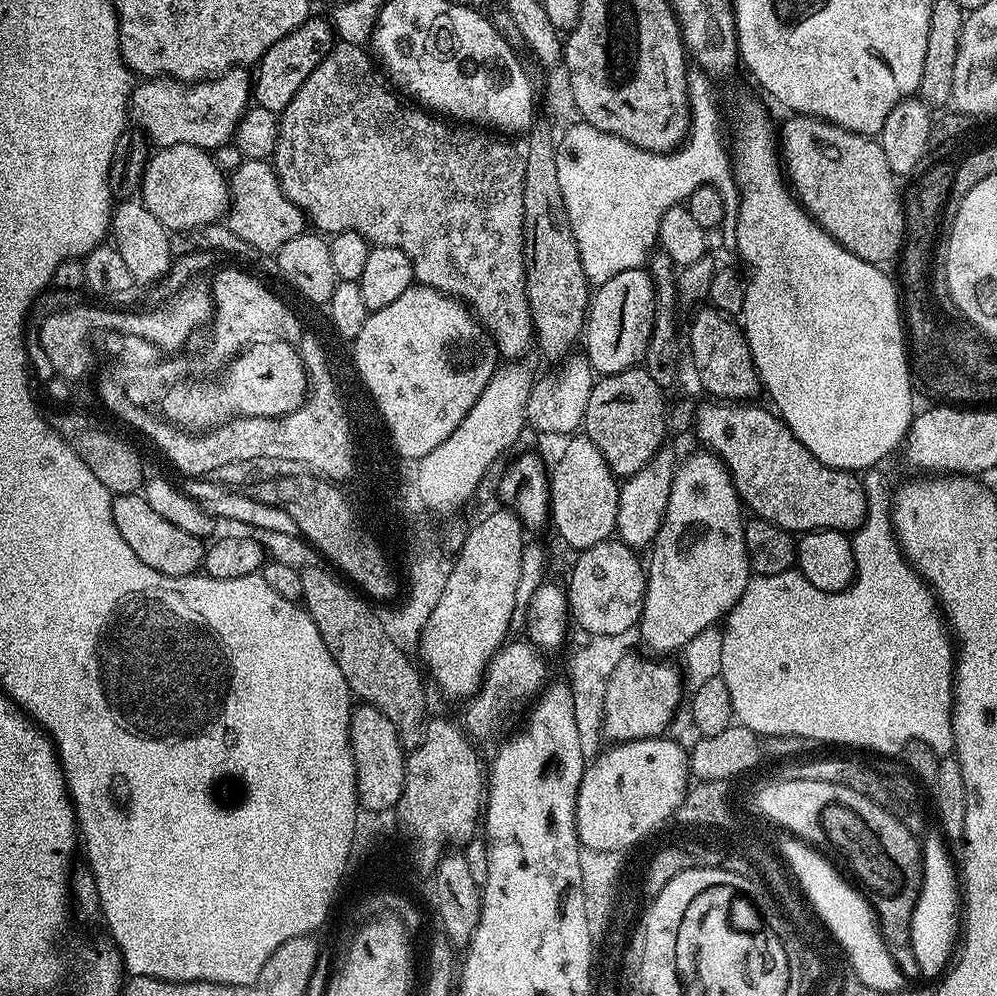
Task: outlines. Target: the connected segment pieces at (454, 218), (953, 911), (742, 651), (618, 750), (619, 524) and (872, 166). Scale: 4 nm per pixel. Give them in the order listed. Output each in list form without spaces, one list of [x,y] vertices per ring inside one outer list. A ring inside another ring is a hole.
[[[333,43],[332,48],[322,58],[322,62],[314,66],[310,78],[306,78],[306,82],[298,86],[298,94],[290,98],[290,106],[286,106],[286,110],[279,113],[276,150],[270,160],[276,169],[276,177],[286,198],[290,198],[294,206],[302,209],[307,223],[317,233],[335,234],[354,230],[362,234],[362,238],[366,238],[369,245],[402,250],[402,254],[406,254],[406,258],[410,258],[412,263],[415,283],[425,284],[428,288],[454,296],[467,304],[476,319],[480,321],[480,325],[492,337],[493,342],[496,343],[497,353],[505,361],[512,362],[523,357],[520,355],[527,350],[528,344],[530,348],[534,340],[524,273],[524,156],[519,151],[516,153],[510,145],[495,140],[496,136],[487,131],[477,130],[472,126],[453,126],[419,107],[407,108],[391,87],[388,89],[380,85],[380,80],[376,77],[377,69],[374,67],[373,57],[364,51],[365,49],[359,44]]]
[[[932,832],[923,839],[921,847],[923,884],[915,904],[914,918],[911,919],[911,948],[924,978],[937,979],[947,969],[952,960],[954,942],[956,940],[957,943],[960,934],[958,902],[960,900],[961,903],[962,898],[958,872],[954,870],[945,845],[945,839],[939,833]]]
[[[868,470],[863,473],[864,493],[868,499],[868,517],[855,532],[851,533],[852,553],[856,563],[856,576],[852,585],[841,592],[823,592],[818,586],[808,588],[810,582],[799,570],[770,574],[769,576],[753,575],[749,579],[742,598],[728,611],[722,627],[713,626],[694,634],[690,642],[682,649],[684,664],[682,675],[689,689],[702,686],[702,682],[715,676],[721,676],[730,690],[733,717],[745,728],[755,732],[761,738],[789,738],[801,736],[804,740],[825,740],[828,744],[853,744],[856,748],[869,748],[872,752],[896,752],[905,749],[913,740],[921,740],[939,754],[953,751],[956,735],[952,729],[952,685],[954,683],[954,640],[950,629],[940,611],[936,593],[927,582],[917,574],[916,569],[908,563],[892,531],[892,497],[894,484],[880,470]]]
[[[663,735],[659,736],[651,736],[650,738],[646,738],[645,740],[626,740],[623,742],[613,743],[612,748],[608,748],[604,753],[601,754],[600,757],[597,758],[596,761],[589,763],[587,767],[584,769],[584,773],[582,774],[582,782],[580,783],[580,789],[578,790],[578,794],[576,795],[576,829],[578,830],[578,834],[580,835],[581,845],[585,849],[588,848],[592,852],[615,852],[615,854],[621,853],[621,850],[624,847],[630,847],[635,849],[637,847],[637,843],[639,840],[644,840],[648,835],[651,834],[652,831],[655,830],[656,827],[659,826],[663,820],[672,820],[676,815],[676,808],[679,807],[684,798],[684,793],[689,791],[690,784],[688,784],[688,780],[690,781],[690,769],[688,767],[688,752],[686,748],[683,748],[680,744],[675,744],[672,740],[664,740],[666,739]]]
[[[663,446],[637,473],[627,477],[620,484],[615,535],[623,544],[643,550],[656,539],[666,514],[666,502],[670,502],[670,486],[676,477],[677,467],[678,459],[676,460],[675,450]]]
[[[792,114],[787,118],[789,120],[785,122],[784,129],[778,132],[778,151],[782,161],[784,175],[796,199],[799,200],[804,209],[811,214],[813,220],[818,222],[818,226],[822,226],[822,230],[826,230],[826,234],[830,234],[832,239],[839,242],[843,248],[850,250],[850,254],[854,254],[858,258],[862,258],[866,262],[877,266],[887,265],[887,260],[895,261],[897,257],[899,257],[901,250],[900,209],[897,207],[895,195],[898,180],[897,177],[893,176],[890,166],[886,162],[884,147],[880,145],[879,139],[871,136],[863,136],[857,132],[851,132],[842,126],[830,123],[828,120],[819,120],[816,116]]]

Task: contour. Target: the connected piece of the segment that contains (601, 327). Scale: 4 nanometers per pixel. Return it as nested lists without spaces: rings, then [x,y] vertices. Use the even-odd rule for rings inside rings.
[[[644,268],[622,270],[622,274],[614,274],[610,282],[599,285],[591,293],[588,305],[588,319],[582,333],[583,355],[587,357],[593,372],[601,377],[618,375],[619,372],[635,368],[645,359],[650,342],[652,327],[655,324],[656,296],[651,274]]]

